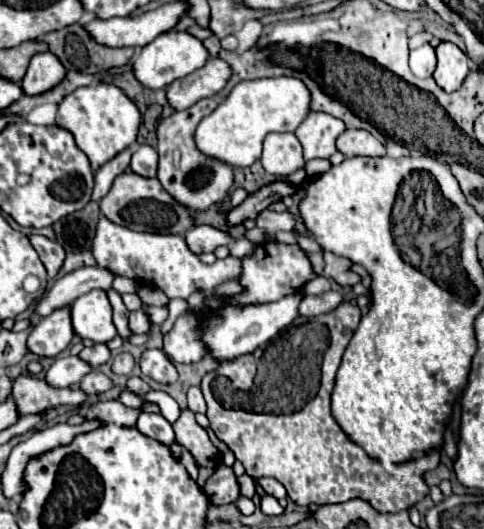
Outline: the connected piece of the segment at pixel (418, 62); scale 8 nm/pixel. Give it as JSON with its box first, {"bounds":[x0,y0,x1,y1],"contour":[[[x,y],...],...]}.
{"bounds":[409,44,437,78],"contour":[[[423,44],[421,48],[411,52],[409,66],[411,66],[411,72],[415,76],[429,78],[435,70],[435,64],[437,64],[437,58],[435,58],[435,48],[431,44]]]}

